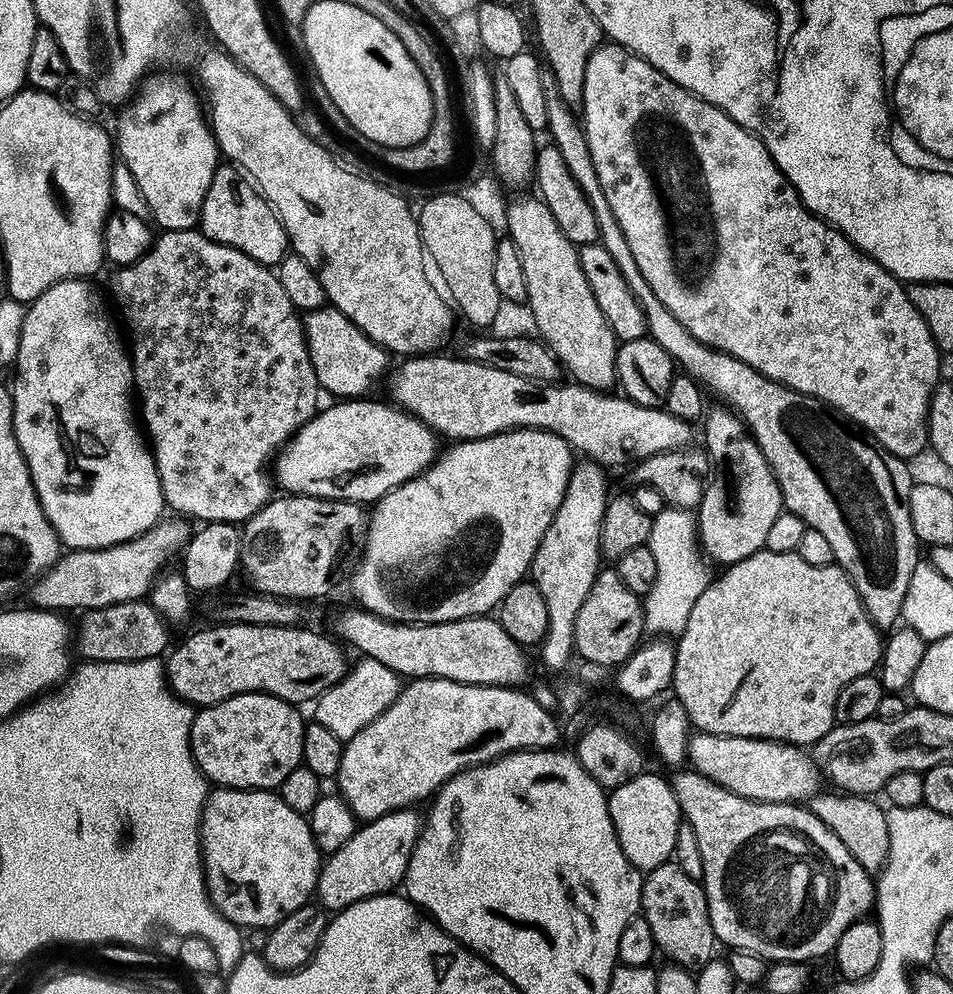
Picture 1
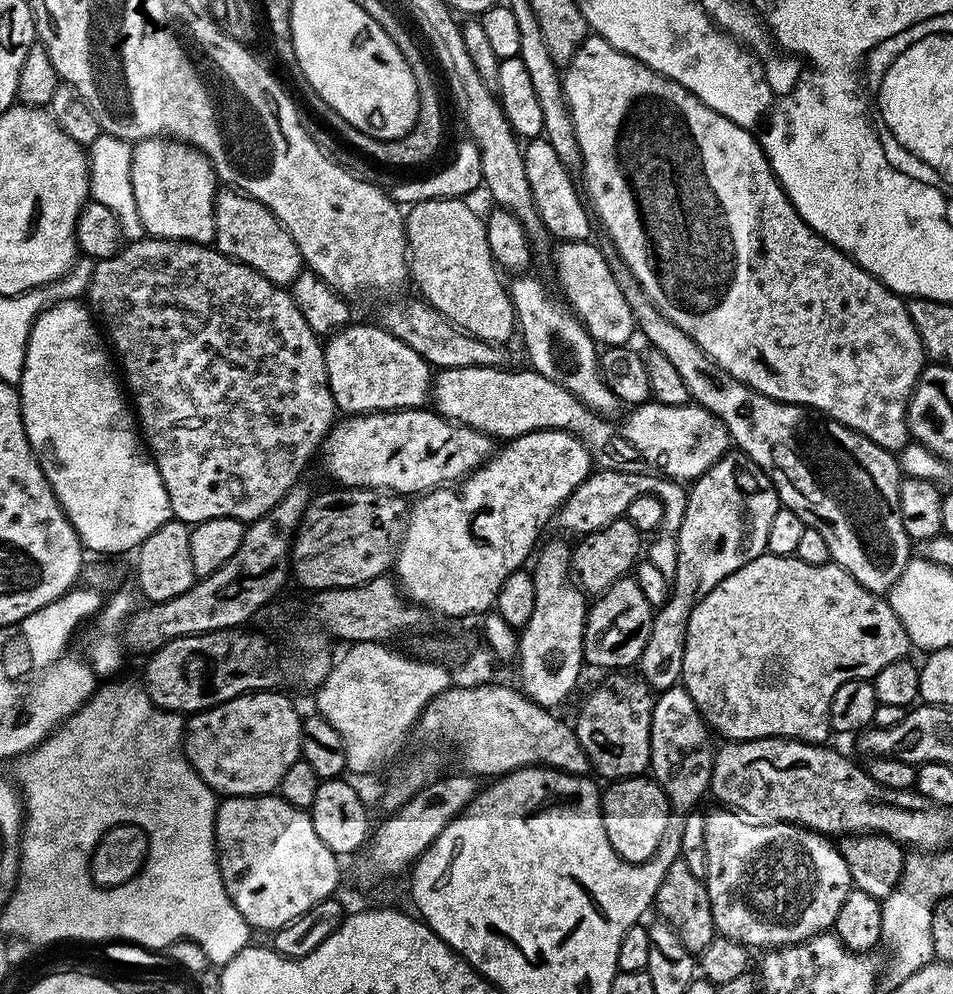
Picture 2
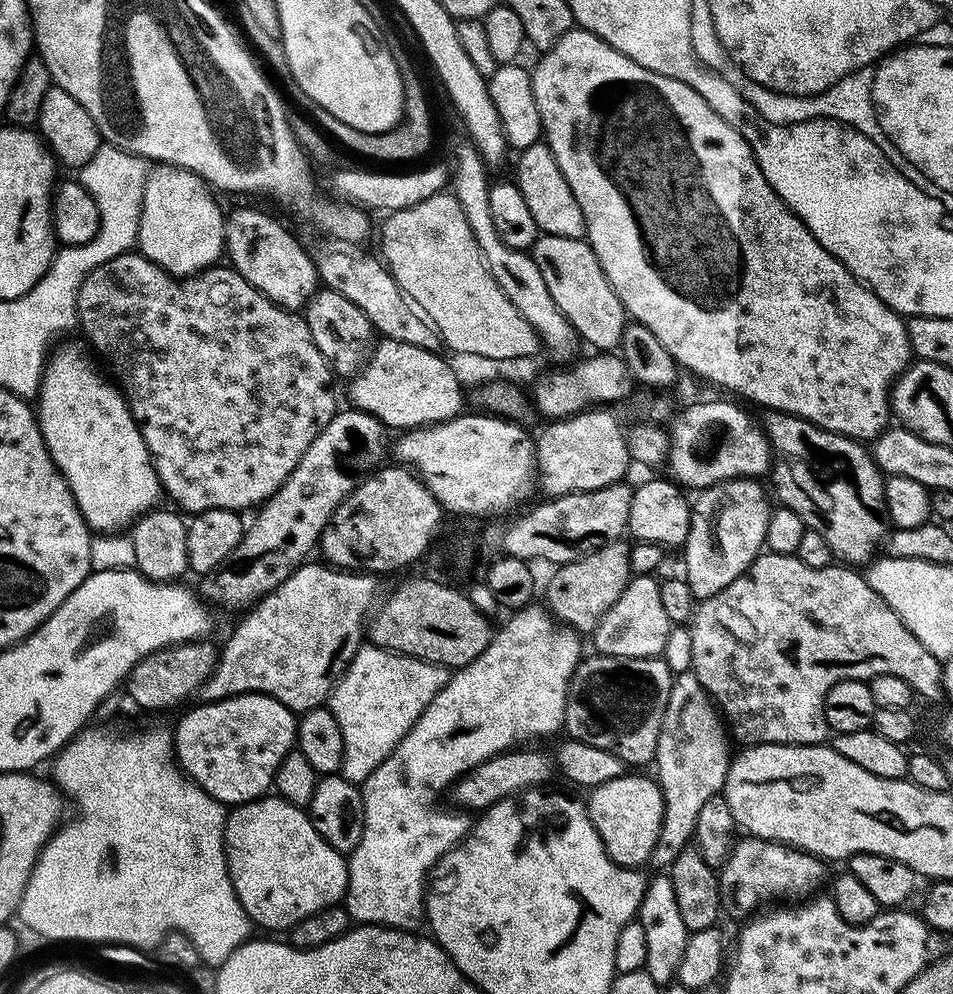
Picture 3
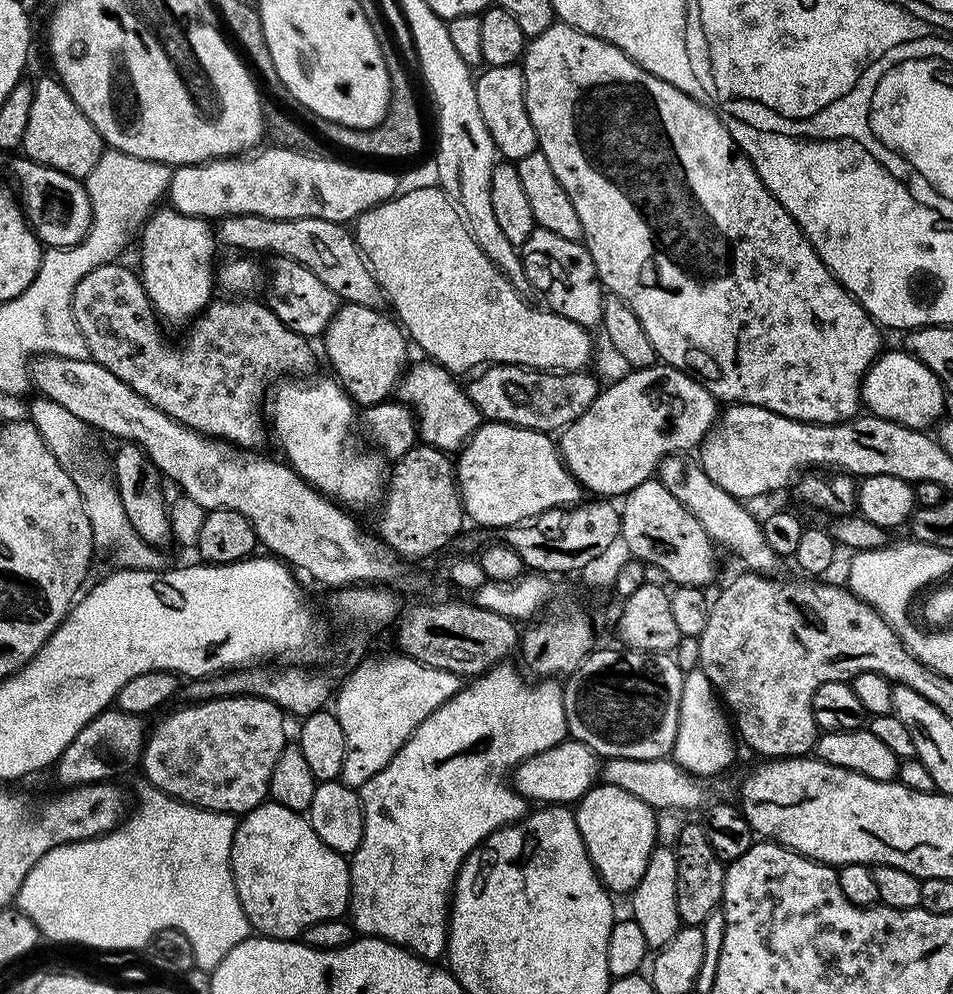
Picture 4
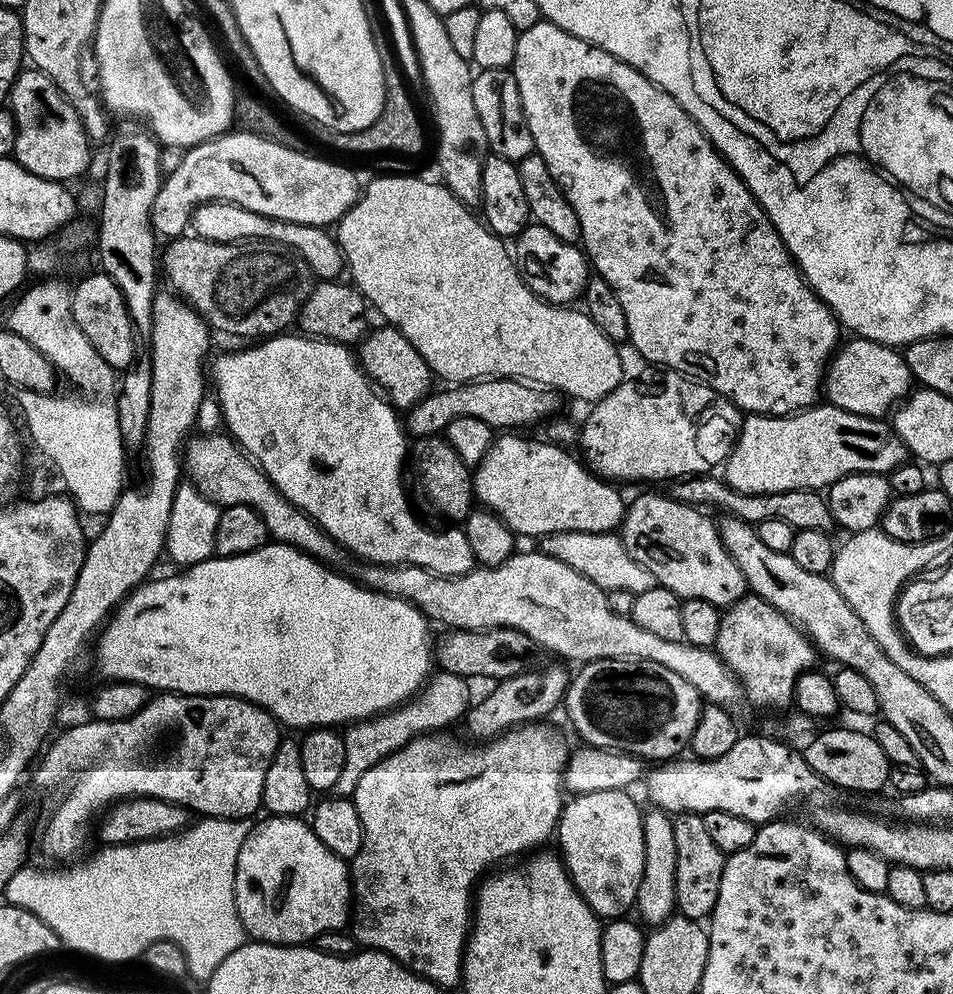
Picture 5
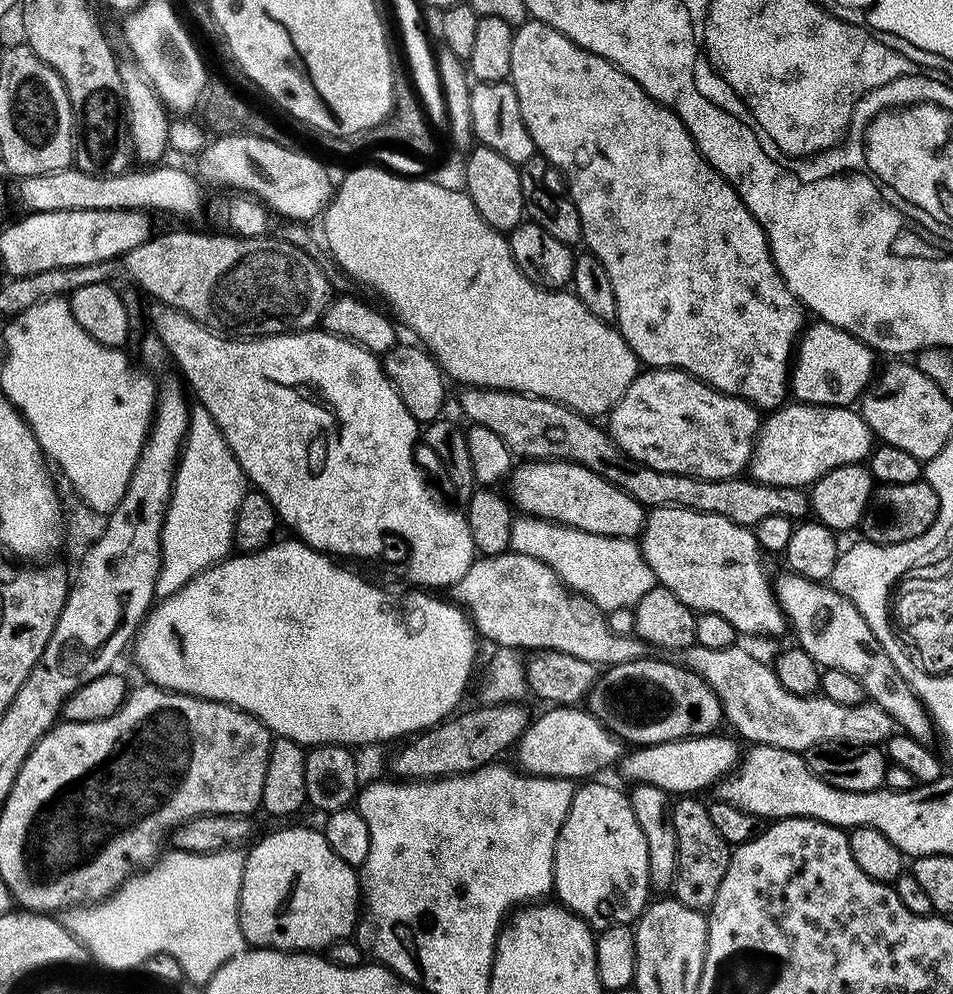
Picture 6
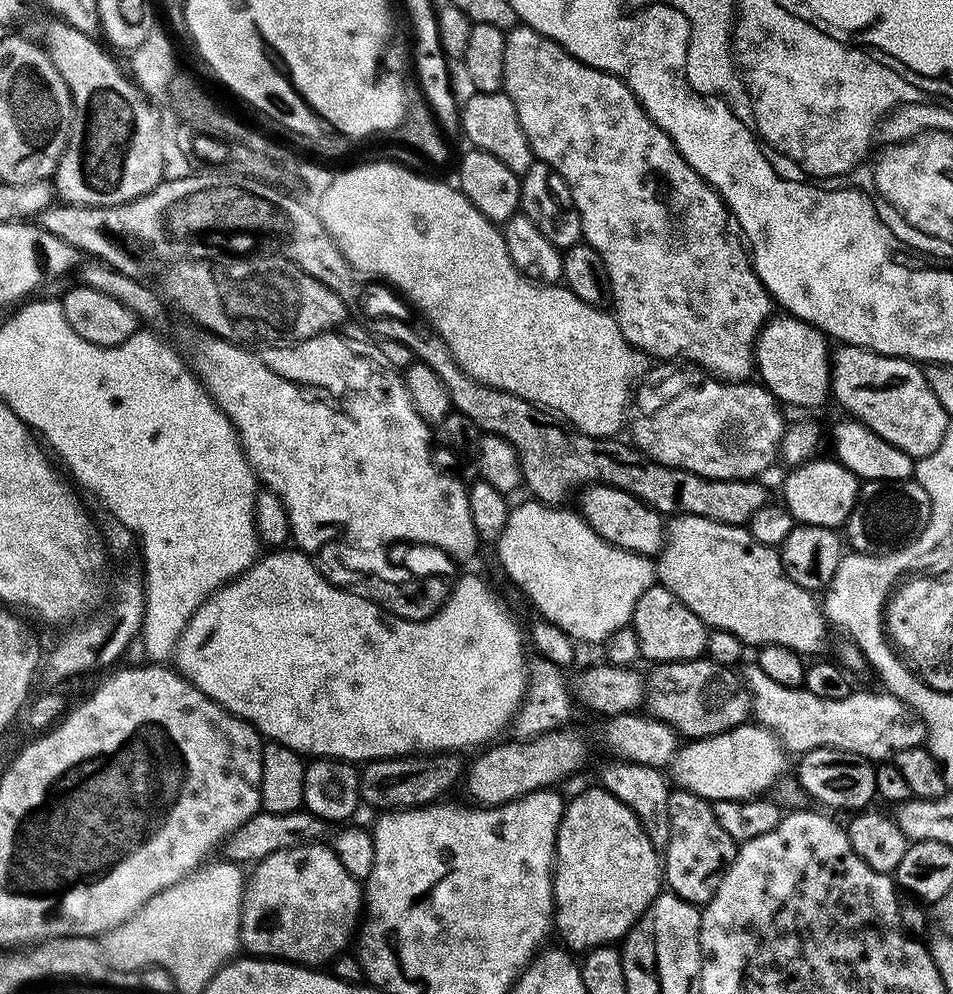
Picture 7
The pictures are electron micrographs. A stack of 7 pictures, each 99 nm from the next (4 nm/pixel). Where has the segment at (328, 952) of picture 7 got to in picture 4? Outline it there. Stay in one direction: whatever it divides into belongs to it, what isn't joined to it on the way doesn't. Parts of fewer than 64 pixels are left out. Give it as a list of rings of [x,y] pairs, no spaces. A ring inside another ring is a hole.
[[[265,802],[258,805],[254,810],[243,813],[236,825],[234,842],[230,850],[230,862],[232,863],[234,886],[238,890],[238,902],[242,902],[242,910],[246,914],[251,931],[259,934],[261,937],[269,940],[296,940],[303,937],[304,931],[310,926],[314,926],[316,922],[339,920],[349,911],[352,894],[352,874],[349,861],[341,856],[339,852],[330,850],[330,846],[326,846],[326,842],[322,842],[322,838],[318,838],[318,834],[314,834],[307,815],[290,810],[286,806],[275,802]]]

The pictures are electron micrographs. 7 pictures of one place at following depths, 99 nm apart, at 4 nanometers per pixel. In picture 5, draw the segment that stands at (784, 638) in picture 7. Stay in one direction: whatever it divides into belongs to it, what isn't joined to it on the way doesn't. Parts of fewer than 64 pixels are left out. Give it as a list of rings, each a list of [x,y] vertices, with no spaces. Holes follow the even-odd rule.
[[[644,492],[627,505],[618,535],[630,557],[654,574],[659,587],[669,588],[684,600],[702,598],[724,610],[744,597],[745,580],[723,544],[719,527],[700,512],[699,507],[673,500],[671,495]]]

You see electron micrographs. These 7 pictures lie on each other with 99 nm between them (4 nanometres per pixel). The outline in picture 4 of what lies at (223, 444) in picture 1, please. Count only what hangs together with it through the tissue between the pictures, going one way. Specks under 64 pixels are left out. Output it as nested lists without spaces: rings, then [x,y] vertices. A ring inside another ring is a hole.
[[[120,262],[106,263],[98,266],[94,270],[90,270],[81,282],[74,287],[72,300],[74,320],[81,330],[83,338],[85,338],[88,347],[88,355],[93,360],[97,360],[102,366],[106,366],[106,370],[110,370],[110,374],[114,374],[114,378],[118,378],[122,382],[126,382],[126,386],[130,386],[130,390],[134,390],[142,398],[146,398],[146,402],[150,402],[158,410],[162,410],[172,420],[184,424],[188,428],[193,428],[196,432],[201,432],[203,436],[211,436],[217,440],[223,440],[240,450],[256,450],[260,443],[264,440],[264,420],[260,417],[260,403],[264,400],[264,387],[268,384],[268,376],[292,376],[288,378],[300,378],[303,372],[308,372],[312,368],[312,348],[309,337],[300,336],[294,330],[290,330],[281,322],[268,307],[267,303],[260,302],[258,304],[252,298],[226,298],[230,300],[213,299],[208,307],[204,309],[202,315],[187,329],[188,337],[184,340],[181,348],[175,348],[166,337],[160,336],[161,321],[158,319],[156,311],[152,309],[150,298],[146,294],[144,284],[135,271],[132,272],[128,268],[123,268]]]

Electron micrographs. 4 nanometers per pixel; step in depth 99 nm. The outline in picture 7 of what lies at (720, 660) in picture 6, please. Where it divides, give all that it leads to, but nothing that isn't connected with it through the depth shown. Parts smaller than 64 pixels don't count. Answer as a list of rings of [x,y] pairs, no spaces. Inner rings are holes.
[[[755,662],[742,672],[742,679],[752,698],[751,715],[761,728],[768,728],[792,754],[815,748],[842,748],[873,762],[889,759],[898,750],[919,748],[927,741],[924,720],[908,704],[889,692],[874,694],[854,690],[844,699],[818,698],[804,686],[791,688],[773,682],[762,674]]]

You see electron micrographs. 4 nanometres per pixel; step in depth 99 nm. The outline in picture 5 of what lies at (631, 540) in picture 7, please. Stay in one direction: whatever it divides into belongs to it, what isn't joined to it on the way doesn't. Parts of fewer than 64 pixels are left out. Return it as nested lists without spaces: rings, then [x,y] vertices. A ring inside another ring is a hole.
[[[500,434],[493,439],[492,448],[474,469],[474,496],[485,509],[500,517],[500,521],[517,537],[545,538],[553,533],[594,532],[615,533],[624,523],[626,500],[620,497],[615,483],[589,470],[579,459],[571,456],[567,447],[550,444],[543,439],[527,440],[524,434]]]

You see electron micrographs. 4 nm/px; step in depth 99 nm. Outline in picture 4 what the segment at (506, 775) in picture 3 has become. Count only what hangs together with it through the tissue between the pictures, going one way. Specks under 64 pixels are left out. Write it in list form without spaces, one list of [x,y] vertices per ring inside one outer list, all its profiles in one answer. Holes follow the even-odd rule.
[[[565,738],[560,744],[550,746],[550,750],[523,760],[514,769],[514,787],[528,802],[540,800],[536,802],[544,806],[572,806],[594,787],[601,772],[601,761],[590,746]]]

